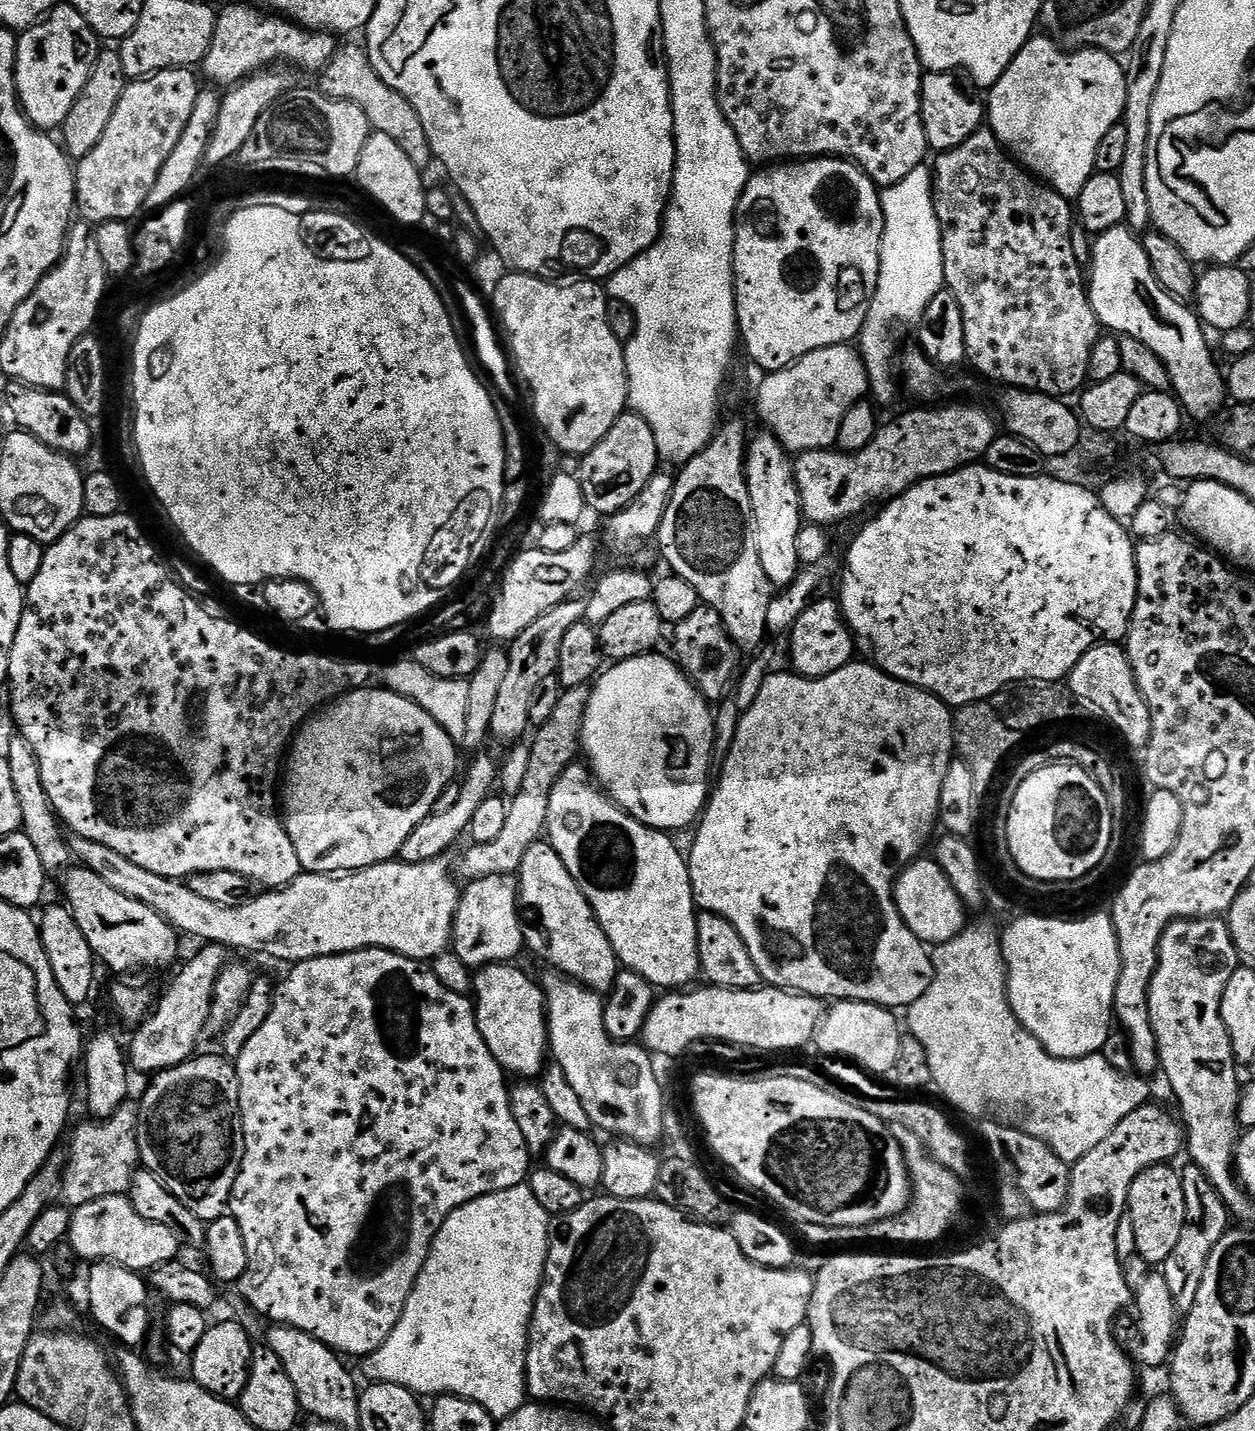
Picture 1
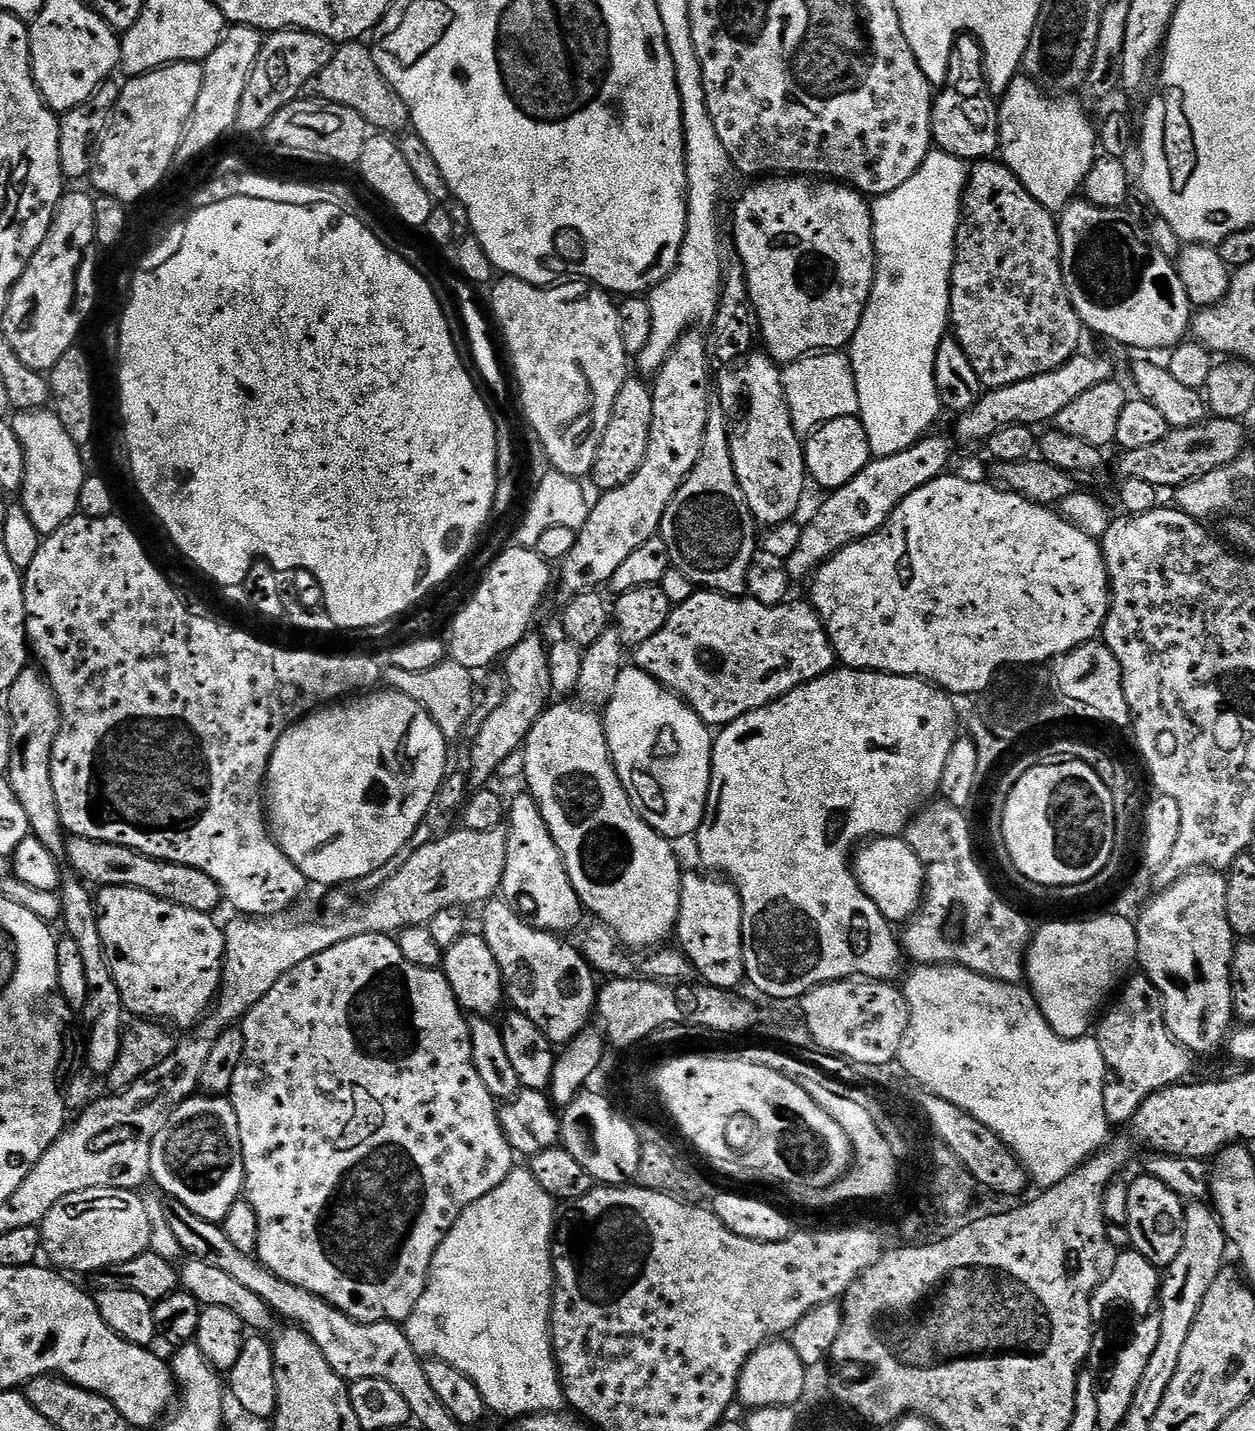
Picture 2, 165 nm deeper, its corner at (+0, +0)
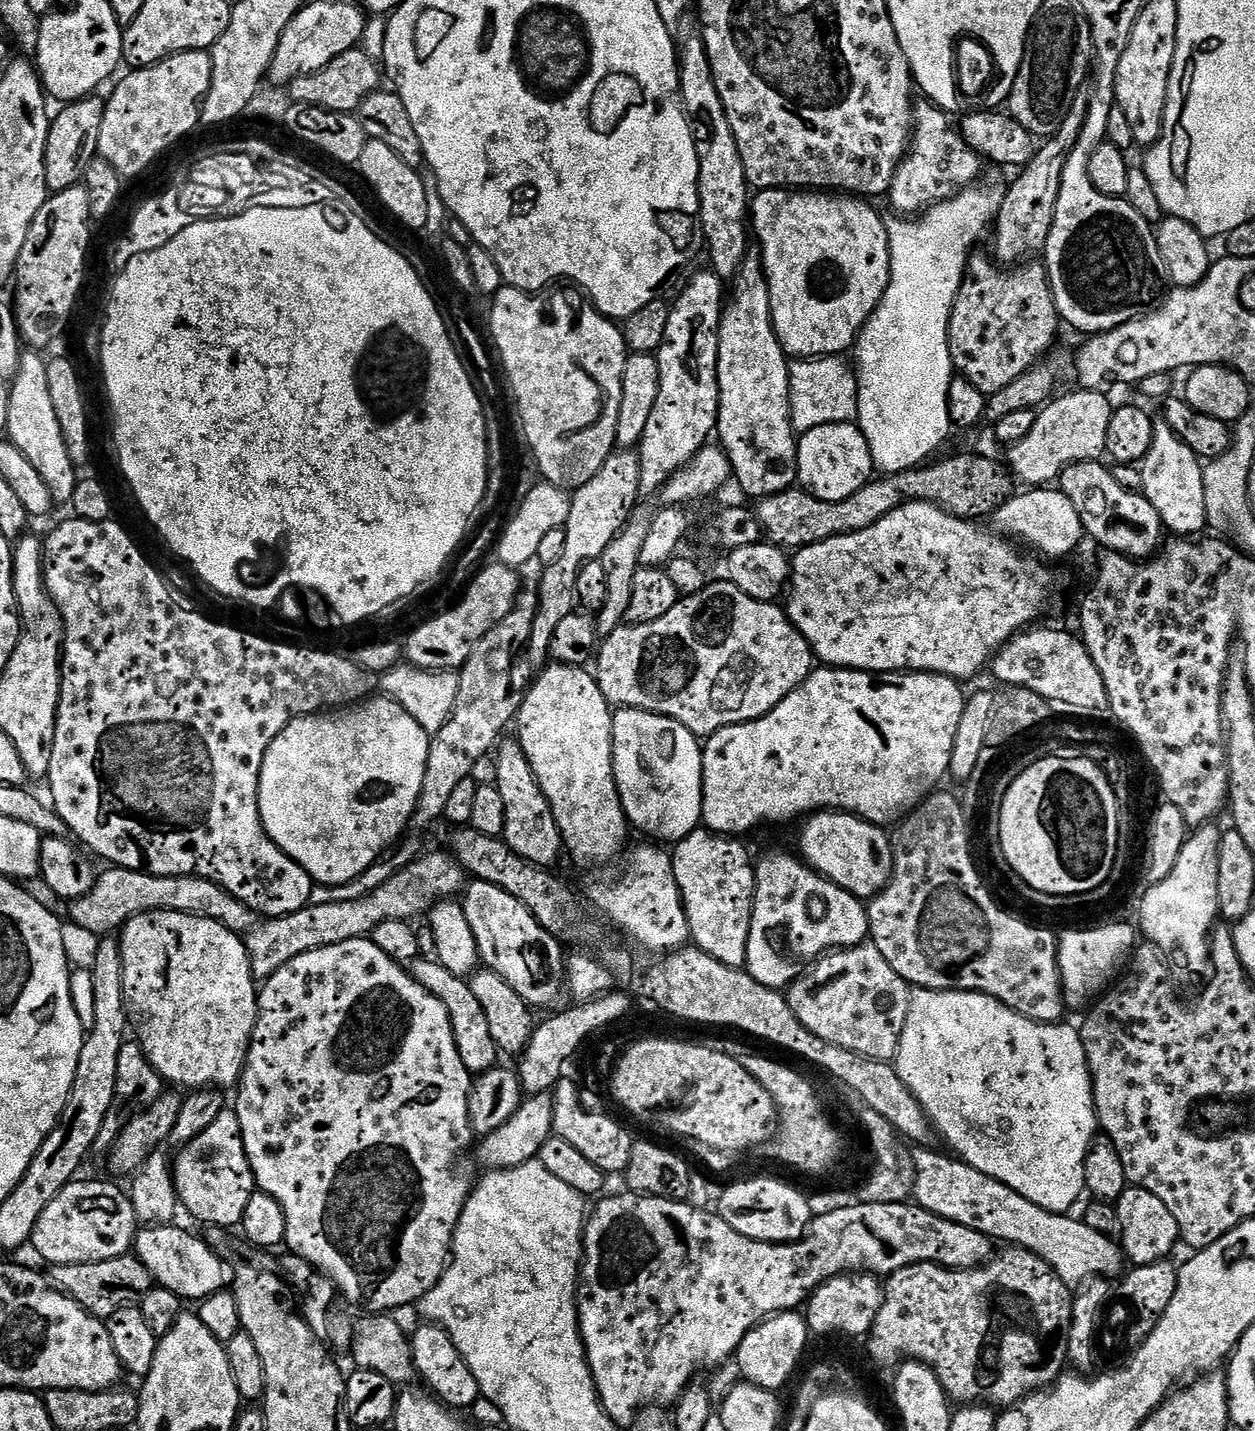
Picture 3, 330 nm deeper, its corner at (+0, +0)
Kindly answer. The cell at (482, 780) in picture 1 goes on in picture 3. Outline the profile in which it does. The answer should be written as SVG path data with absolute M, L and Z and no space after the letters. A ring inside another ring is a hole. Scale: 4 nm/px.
M616 450L608 460L582 487L571 493L570 516L563 530L566 534L566 546L562 546L562 555L558 562L547 565L540 576L540 588L536 592L538 610L534 618L534 630L530 634L527 659L533 665L544 666L549 663L554 632L571 612L577 611L576 586L582 566L591 560L599 560L600 555L610 546L610 542L632 519L637 511L636 499L641 499L640 458L632 450Z

